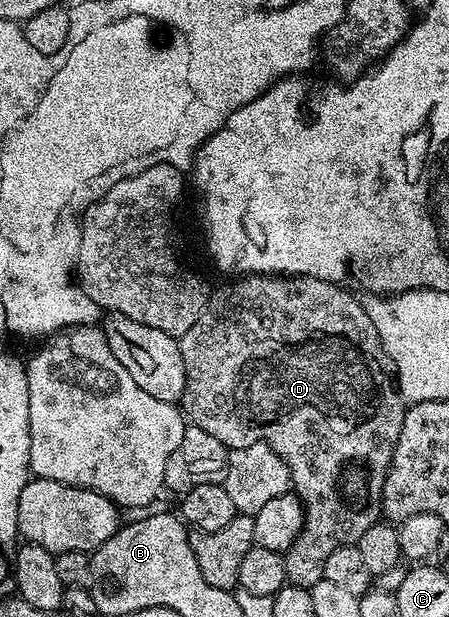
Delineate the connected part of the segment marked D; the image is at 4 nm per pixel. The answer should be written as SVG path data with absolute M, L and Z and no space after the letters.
M246 275L238 281L218 302L211 304L200 315L200 319L196 319L196 323L192 323L192 327L188 327L186 334L179 340L180 355L184 359L184 375L186 376L186 391L185 396L190 397L190 413L188 409L188 417L193 424L198 425L204 431L208 431L208 435L216 435L216 439L220 439L220 443L224 443L229 450L239 449L245 445L251 445L255 439L266 442L272 447L272 451L276 451L276 455L280 455L284 459L284 463L290 468L290 484L293 492L298 494L298 498L302 500L306 514L302 520L302 529L298 532L298 537L286 548L286 579L287 582L301 589L312 588L316 583L324 580L324 563L328 563L328 555L332 555L332 551L337 551L339 547L345 545L357 545L360 535L364 535L364 531L368 531L368 527L379 524L382 517L382 488L386 482L386 475L392 463L392 455L396 451L396 443L400 439L400 427L404 427L404 415L406 414L407 406L404 404L402 394L398 391L398 383L394 372L394 363L384 351L380 335L376 331L376 327L372 323L372 319L366 313L366 306L361 300L357 301L348 290L342 289L341 284L332 281L321 281L315 277L288 277L285 275Z

